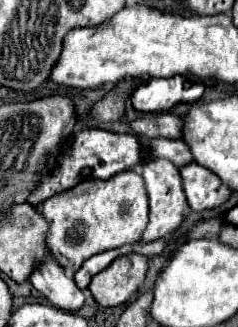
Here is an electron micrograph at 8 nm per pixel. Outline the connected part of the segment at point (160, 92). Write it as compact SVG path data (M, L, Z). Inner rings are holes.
M183 75L169 79L149 79L131 93L133 107L141 113L169 111L177 103L195 103L207 91L201 81L187 79Z

